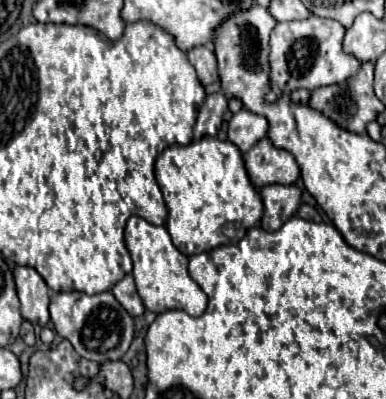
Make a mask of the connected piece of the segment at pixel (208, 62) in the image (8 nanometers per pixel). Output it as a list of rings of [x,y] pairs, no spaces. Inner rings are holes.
[[[196,46],[188,50],[188,60],[196,68],[198,80],[206,86],[218,80],[218,64],[212,46]]]

